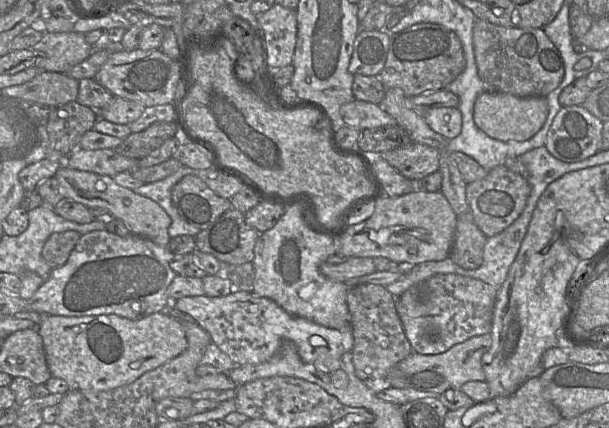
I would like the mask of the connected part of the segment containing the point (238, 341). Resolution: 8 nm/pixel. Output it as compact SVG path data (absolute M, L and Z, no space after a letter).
M233 290L230 294L223 297L208 297L206 295L194 296L194 297L182 297L174 302L171 302L171 304L175 309L193 317L196 323L209 334L211 342L214 343L223 353L225 353L234 363L234 365L246 365L246 364L255 365L255 364L264 363L268 361L269 359L271 359L278 352L279 348L284 342L293 342L296 346L297 353L300 359L304 363L311 363L311 364L313 364L313 362L319 356L323 356L323 353L330 353L330 355L333 358L341 360L341 357L343 356L343 354L346 352L352 351L352 348L353 348L353 336L351 332L351 324L350 324L350 330L337 330L337 329L328 328L328 327L316 324L314 322L311 322L305 318L290 315L273 300L269 298L258 297L254 295L252 292L245 291L245 290Z

